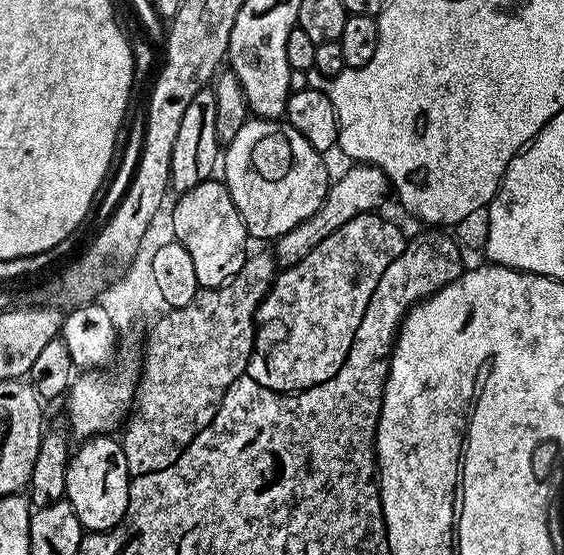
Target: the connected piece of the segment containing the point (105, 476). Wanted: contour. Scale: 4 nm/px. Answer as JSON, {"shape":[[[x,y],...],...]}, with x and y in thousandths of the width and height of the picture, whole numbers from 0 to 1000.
{"shape":[[[176,784],[144,796],[140,809],[129,811],[124,832],[117,843],[115,901],[124,905],[128,921],[135,921],[135,935],[142,935],[147,955],[193,957],[216,937],[227,914],[227,885],[234,865],[227,849],[227,827],[220,827],[215,793],[195,784]]]}

